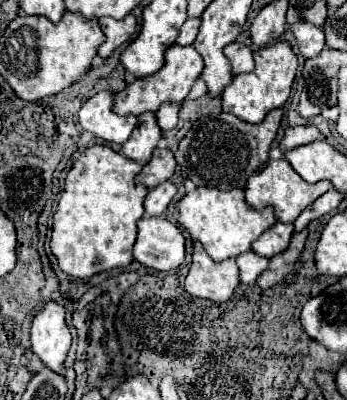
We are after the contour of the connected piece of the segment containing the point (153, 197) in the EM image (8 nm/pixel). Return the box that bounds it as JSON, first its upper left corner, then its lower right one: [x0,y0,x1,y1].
[145,181,177,215]

